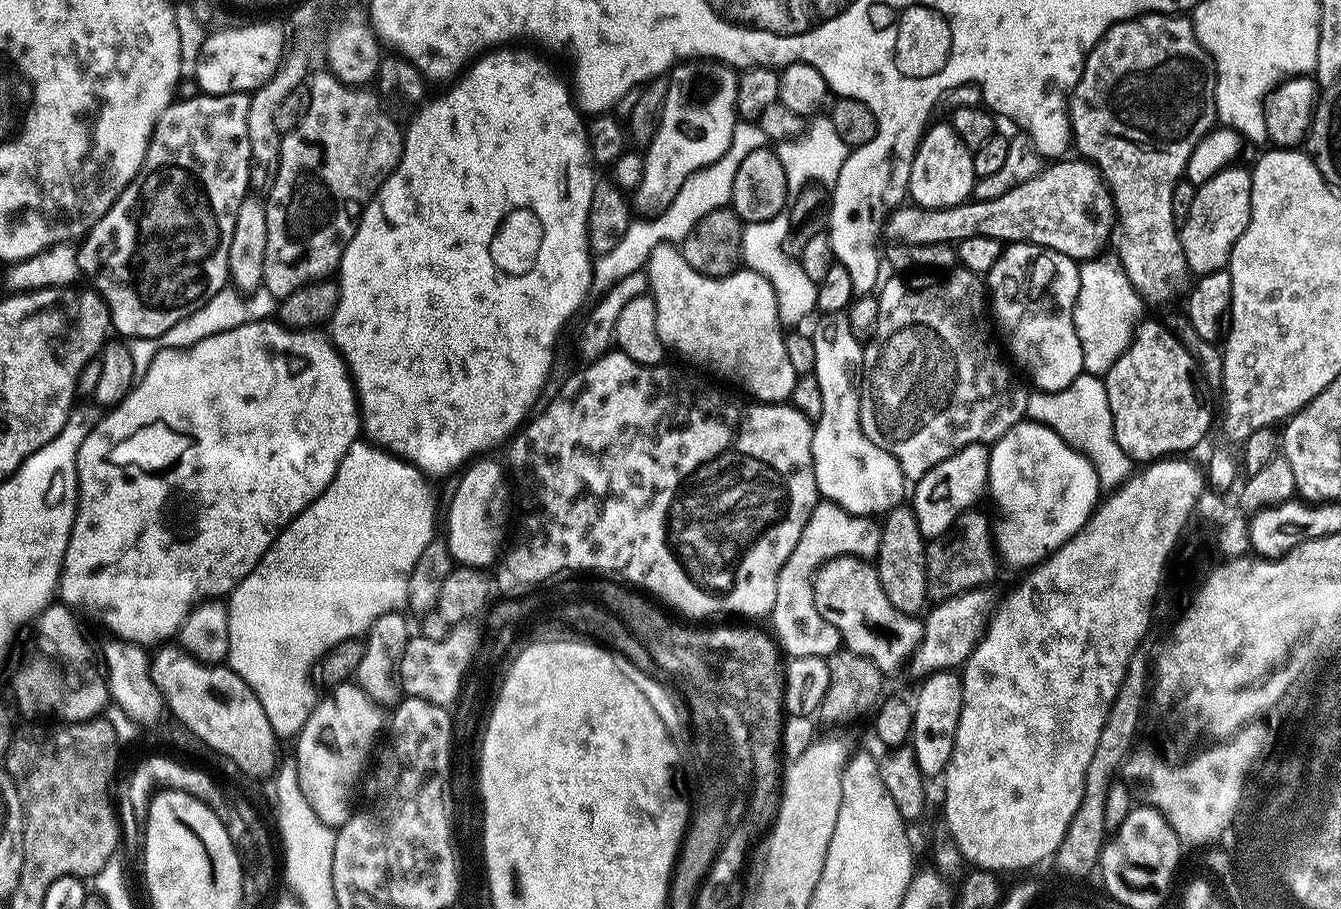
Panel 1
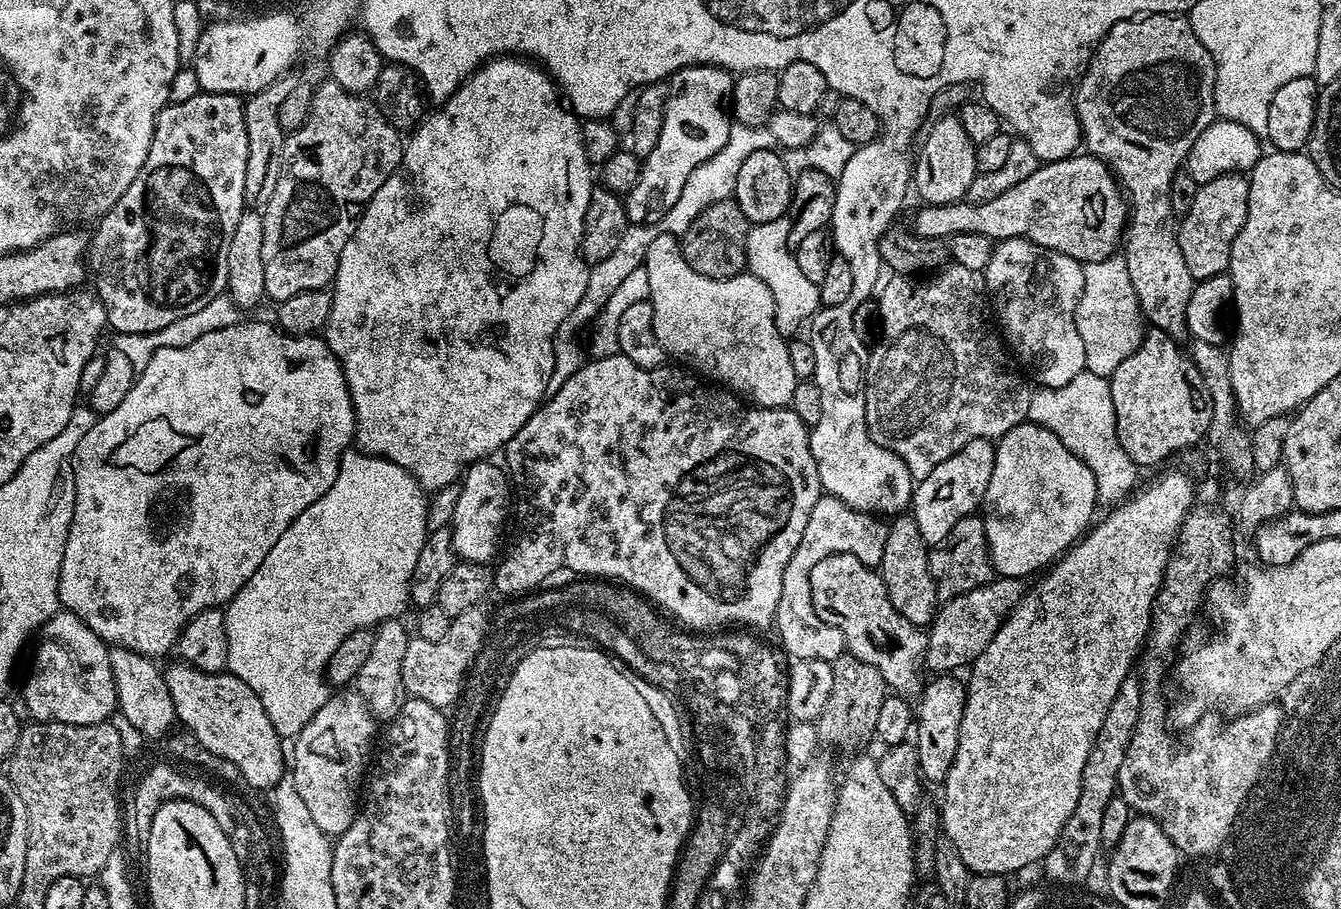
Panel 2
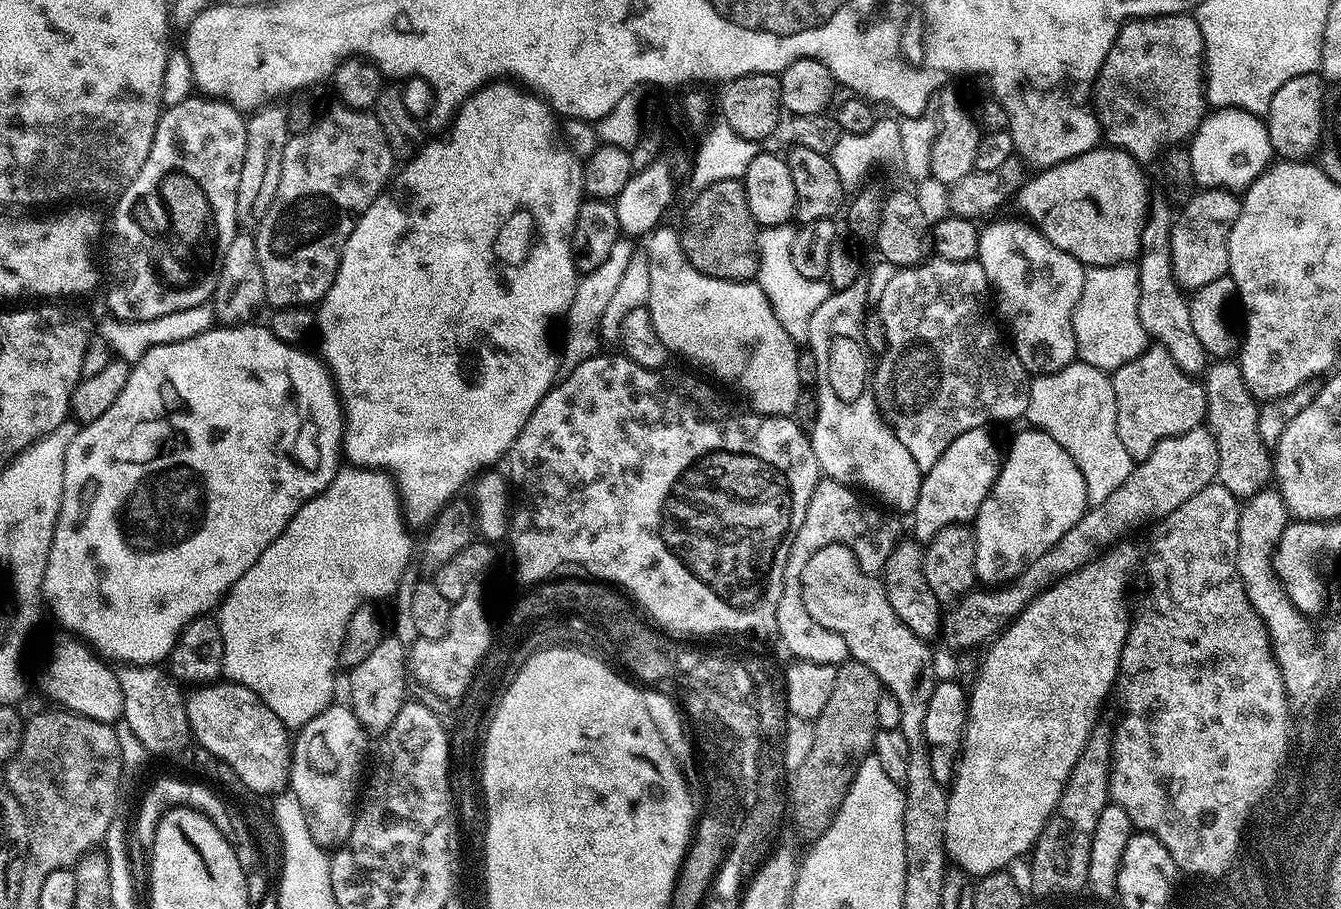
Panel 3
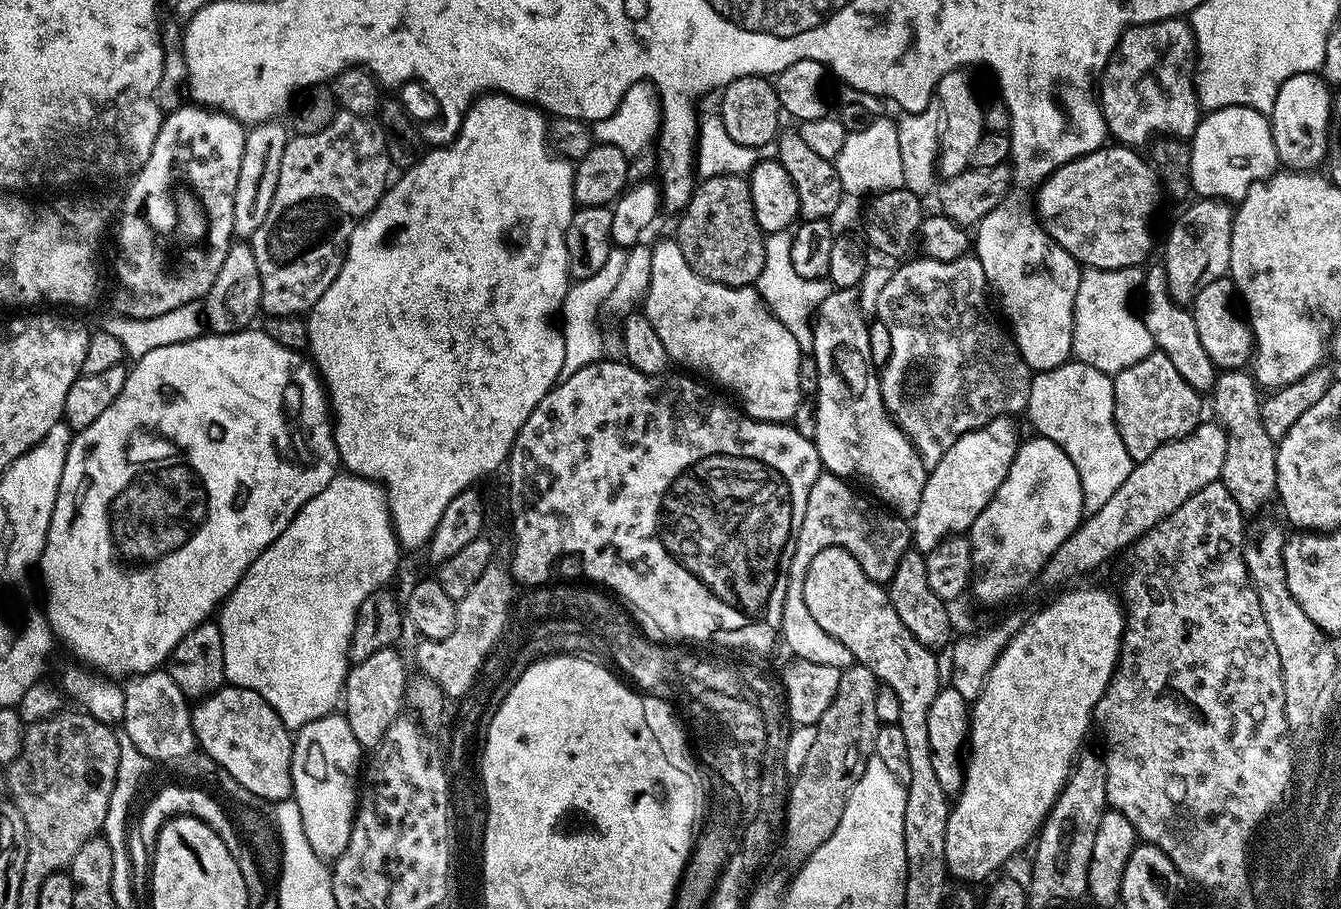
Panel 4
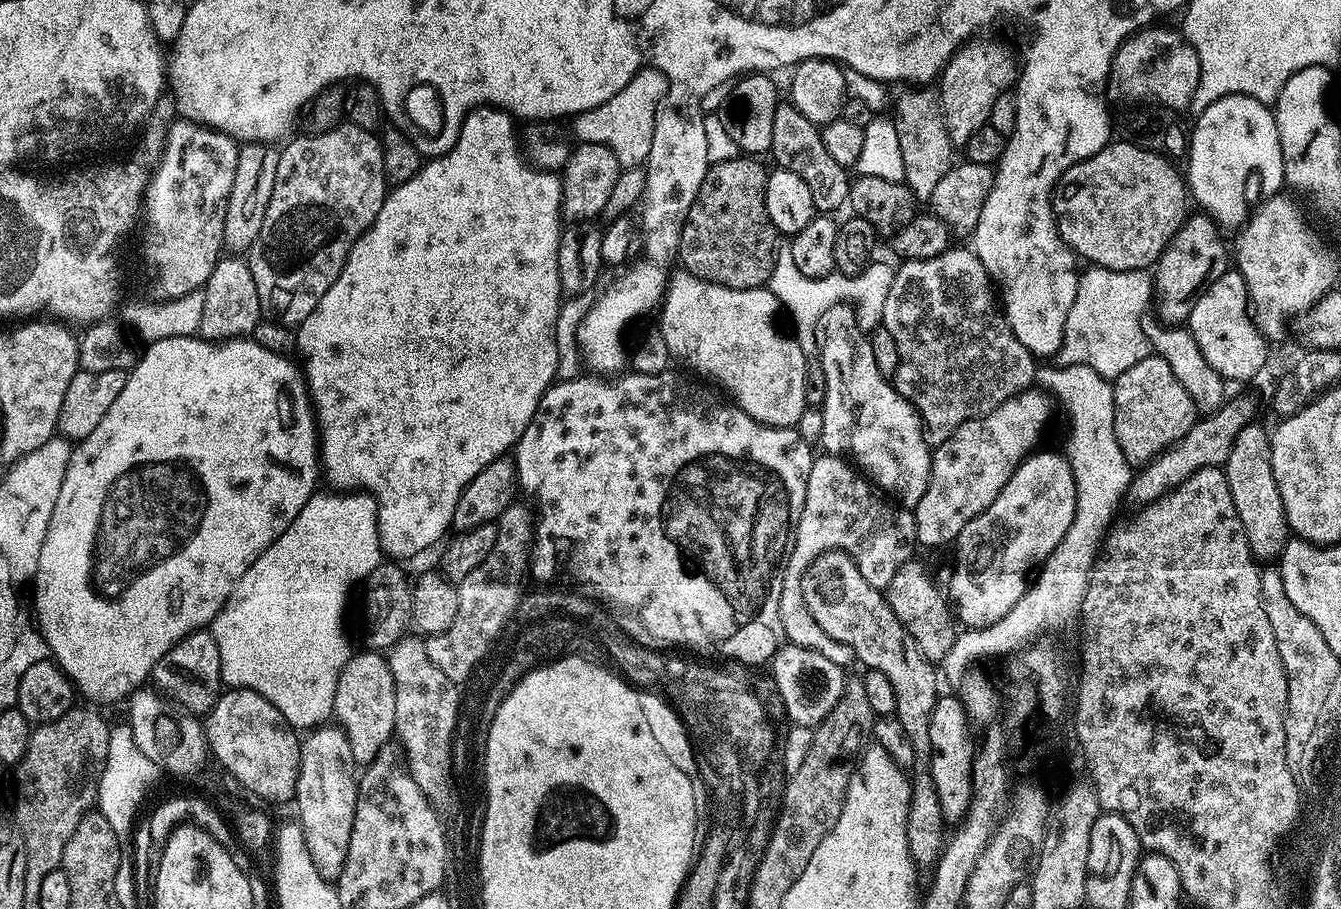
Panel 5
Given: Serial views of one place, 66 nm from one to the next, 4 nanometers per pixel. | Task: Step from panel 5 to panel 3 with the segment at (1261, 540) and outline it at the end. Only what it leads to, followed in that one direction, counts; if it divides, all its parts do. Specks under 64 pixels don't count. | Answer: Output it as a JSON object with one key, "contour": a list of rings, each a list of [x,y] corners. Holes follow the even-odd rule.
{"contour":[[[1220,358],[1205,369],[1202,383],[1207,398],[1205,425],[1215,438],[1219,452],[1217,481],[1226,486],[1236,499],[1245,500],[1269,485],[1274,474],[1270,450],[1263,444],[1257,430],[1259,405],[1245,385],[1239,363]]]}

